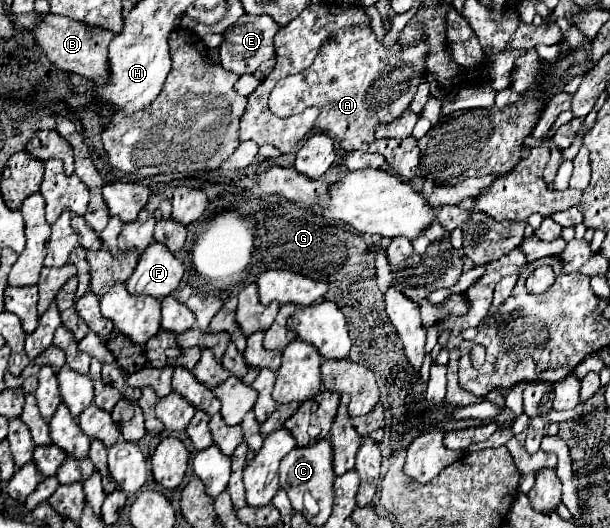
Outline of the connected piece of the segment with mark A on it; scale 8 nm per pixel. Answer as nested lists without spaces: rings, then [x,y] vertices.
[[[356,24],[356,26],[340,28],[322,42],[318,56],[308,70],[296,74],[296,76],[286,76],[274,86],[274,90],[270,92],[270,110],[276,116],[292,116],[292,114],[302,112],[308,106],[316,106],[316,108],[320,108],[320,116],[316,118],[314,128],[310,132],[328,134],[346,152],[354,152],[354,150],[366,152],[368,144],[374,140],[376,126],[396,120],[400,116],[400,112],[410,108],[414,94],[420,86],[420,80],[428,72],[426,58],[430,52],[432,50],[428,44],[410,46],[410,44],[396,42],[392,48],[384,48],[382,42],[376,40],[376,34],[372,32],[370,26]]]

